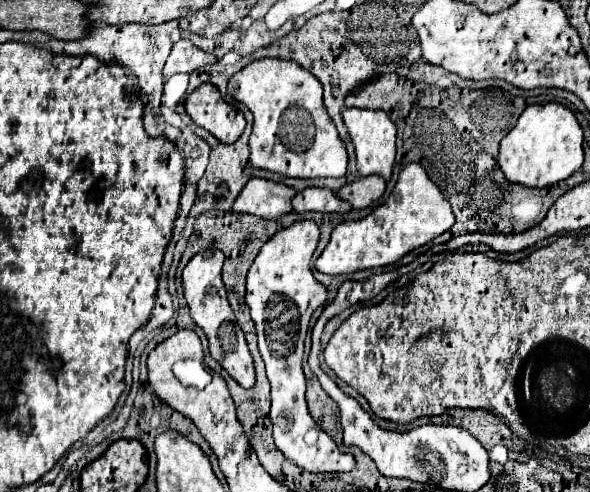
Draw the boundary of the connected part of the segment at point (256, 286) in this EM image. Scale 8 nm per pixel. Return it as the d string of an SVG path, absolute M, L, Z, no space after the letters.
M300 220L274 234L256 256L246 278L246 306L256 324L258 348L272 386L272 436L276 448L306 472L350 472L356 466L352 454L338 450L334 440L314 422L306 406L306 380L302 372L304 338L312 312L326 302L326 288L314 280L310 260L320 230L312 220Z

